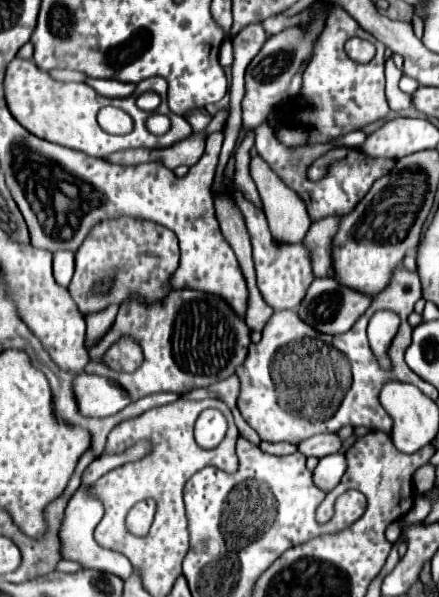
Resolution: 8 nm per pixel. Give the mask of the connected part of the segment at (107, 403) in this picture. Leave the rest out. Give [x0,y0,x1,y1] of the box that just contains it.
[74,373,128,417]

